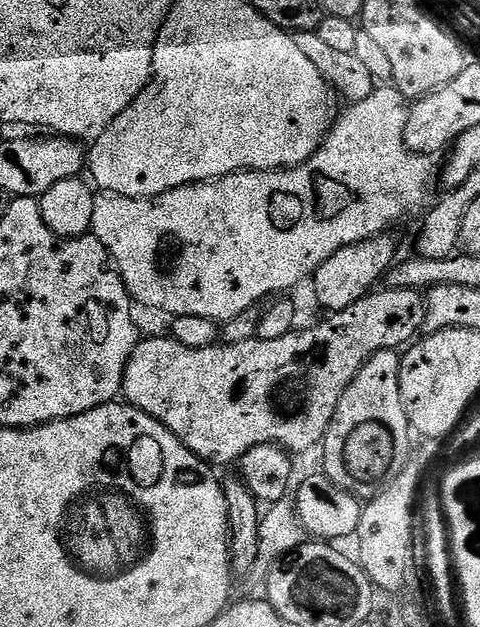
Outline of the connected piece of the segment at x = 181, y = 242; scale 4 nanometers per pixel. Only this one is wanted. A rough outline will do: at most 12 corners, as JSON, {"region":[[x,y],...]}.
{"region":[[393,85],[306,163],[95,202],[135,304],[240,317],[435,182]]}

